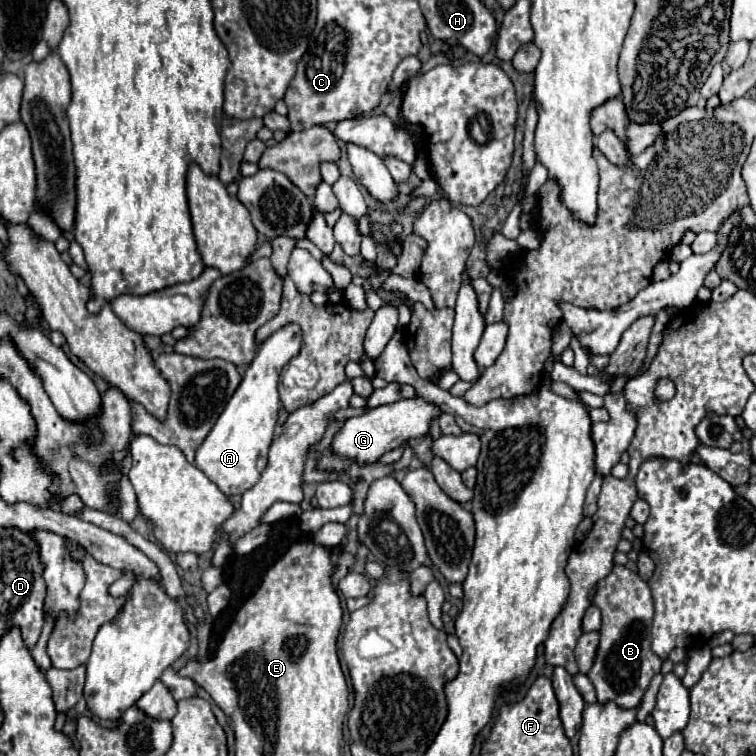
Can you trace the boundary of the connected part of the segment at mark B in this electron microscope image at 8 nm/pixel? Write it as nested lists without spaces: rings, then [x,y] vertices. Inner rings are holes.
[[[615,565],[613,571],[597,583],[593,603],[601,609],[603,625],[599,629],[599,649],[587,675],[595,685],[597,701],[615,701],[623,709],[633,709],[641,703],[651,679],[661,669],[661,659],[651,651],[653,599],[649,585],[635,571]]]

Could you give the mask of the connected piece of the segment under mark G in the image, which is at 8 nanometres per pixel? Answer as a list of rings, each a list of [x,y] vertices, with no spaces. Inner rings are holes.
[[[421,397],[383,405],[383,407],[377,407],[367,413],[347,419],[341,425],[341,429],[335,433],[335,437],[331,441],[331,451],[333,451],[333,455],[349,459],[357,465],[369,465],[369,463],[375,463],[383,453],[399,447],[403,443],[403,439],[409,441],[413,437],[425,437],[429,431],[431,419],[435,419],[439,415],[441,415],[441,409],[437,405],[429,405]]]

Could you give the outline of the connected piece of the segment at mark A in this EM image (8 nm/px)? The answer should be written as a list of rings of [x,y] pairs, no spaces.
[[[293,323],[281,327],[265,343],[261,343],[235,395],[229,399],[217,423],[197,449],[195,465],[219,487],[223,495],[227,497],[243,495],[259,481],[267,465],[267,453],[273,441],[273,427],[277,423],[277,413],[281,407],[277,393],[279,375],[281,369],[287,365],[287,361],[299,353],[299,349],[301,349],[301,331]]]

